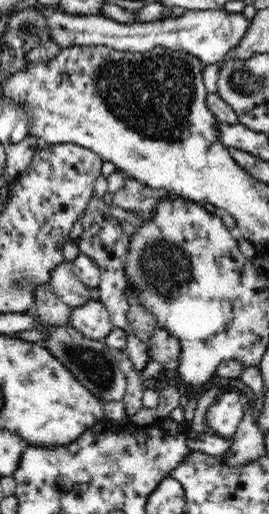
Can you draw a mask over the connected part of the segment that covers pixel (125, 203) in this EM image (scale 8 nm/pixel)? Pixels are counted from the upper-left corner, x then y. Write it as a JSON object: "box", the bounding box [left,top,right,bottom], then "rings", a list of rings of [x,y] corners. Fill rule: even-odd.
{"box":[112,171,169,218],"rings":[[[122,171],[119,172],[125,177],[127,185],[125,190],[114,195],[112,201],[123,209],[143,214],[145,218],[153,217],[153,211],[156,208],[155,203],[169,193],[162,189],[144,187],[134,179],[128,179]]]}

